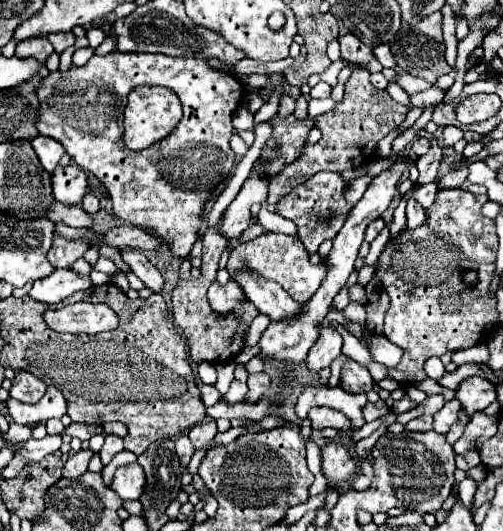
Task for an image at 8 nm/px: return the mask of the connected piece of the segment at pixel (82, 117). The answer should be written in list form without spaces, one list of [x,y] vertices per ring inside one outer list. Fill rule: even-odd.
[[[108,53],[104,57],[94,55],[82,67],[70,67],[66,73],[50,73],[46,81],[38,87],[40,99],[40,119],[36,129],[40,135],[58,139],[64,145],[66,153],[88,173],[96,175],[110,193],[114,213],[128,225],[136,225],[142,229],[150,229],[154,237],[168,243],[170,253],[174,257],[188,257],[192,245],[196,243],[198,229],[202,225],[202,215],[208,199],[216,191],[214,181],[226,179],[234,165],[236,155],[230,149],[230,137],[234,133],[232,113],[244,99],[244,87],[240,81],[230,75],[216,71],[206,65],[206,61],[198,61],[196,57],[168,57],[156,53]],[[138,85],[164,85],[172,89],[184,107],[182,121],[174,127],[170,137],[156,141],[150,149],[132,151],[126,149],[122,141],[122,109],[126,107],[126,97],[132,87]]]

